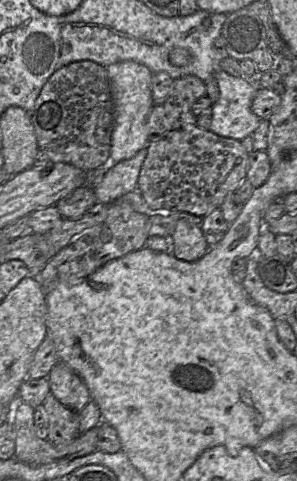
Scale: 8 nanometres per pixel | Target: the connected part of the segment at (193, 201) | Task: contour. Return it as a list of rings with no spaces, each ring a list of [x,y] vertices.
[[[197,126],[172,130],[159,140],[149,142],[147,149],[136,190],[153,211],[185,212],[203,218],[214,209],[220,208],[225,197],[234,193],[247,176],[249,154],[242,143],[239,140],[218,136]]]

